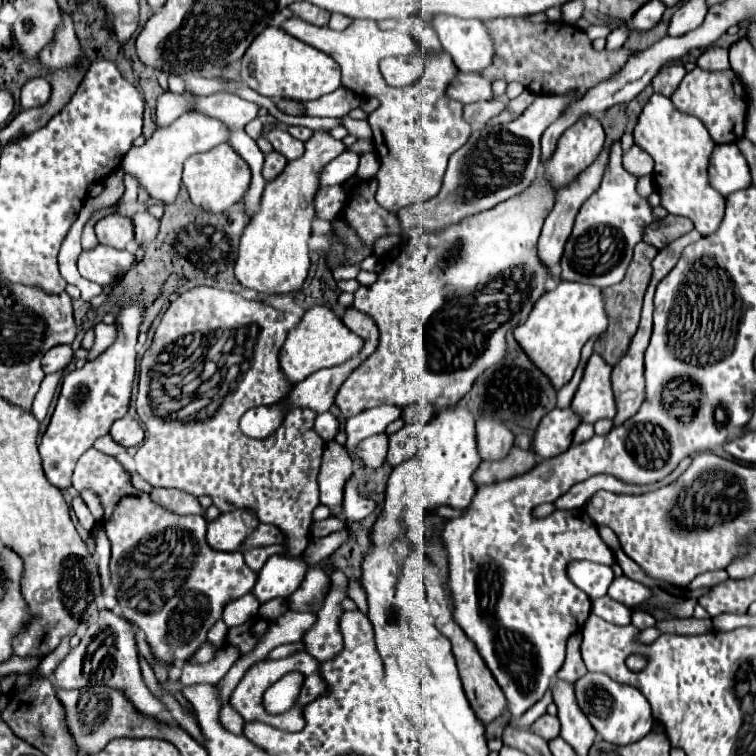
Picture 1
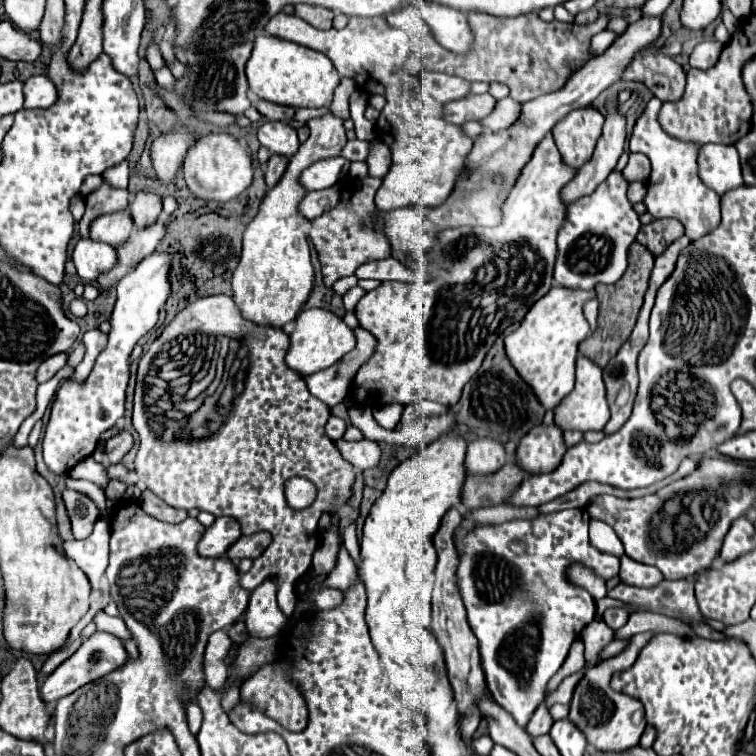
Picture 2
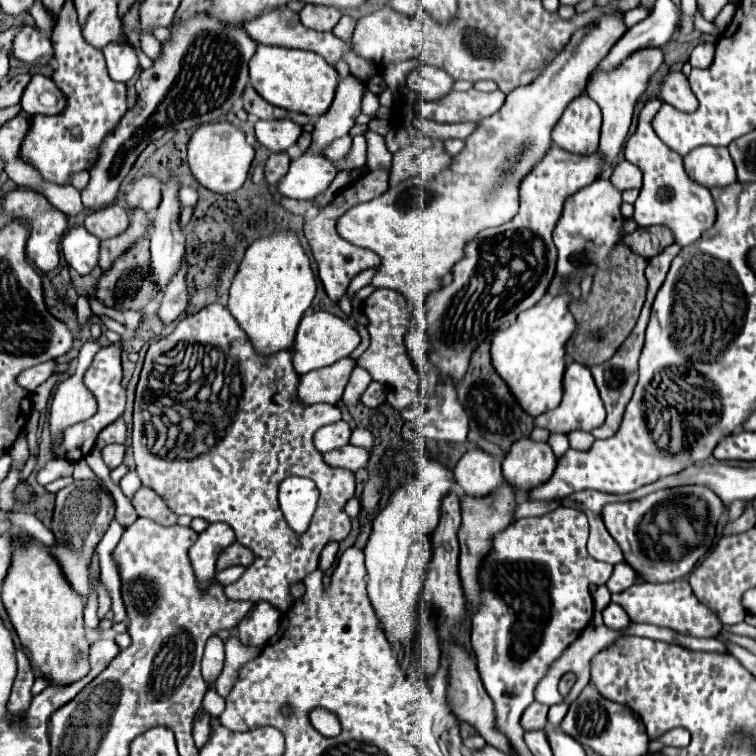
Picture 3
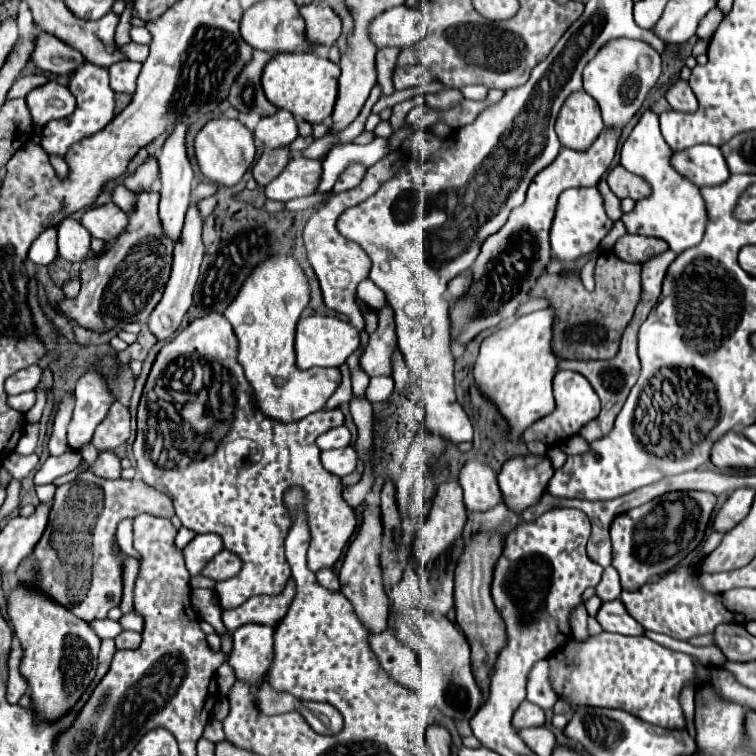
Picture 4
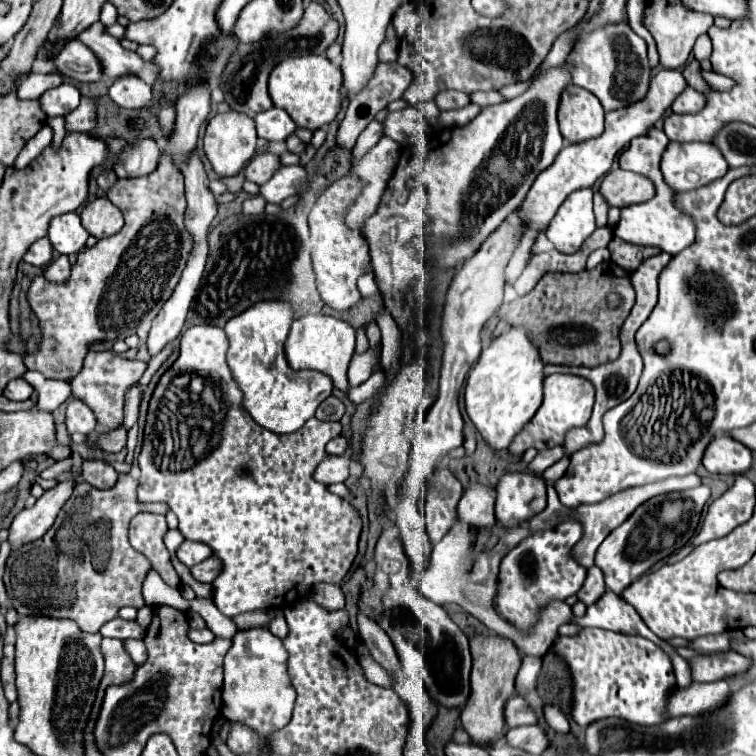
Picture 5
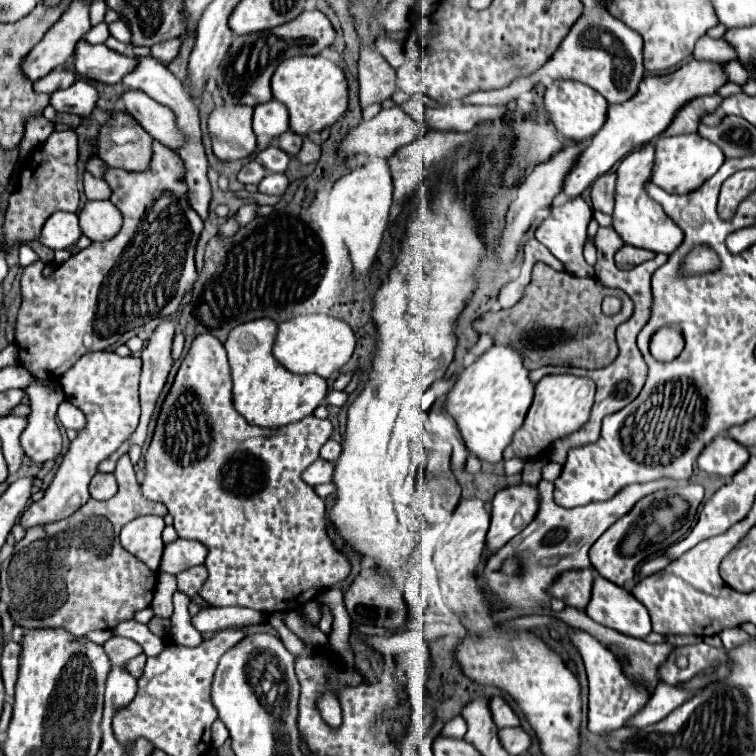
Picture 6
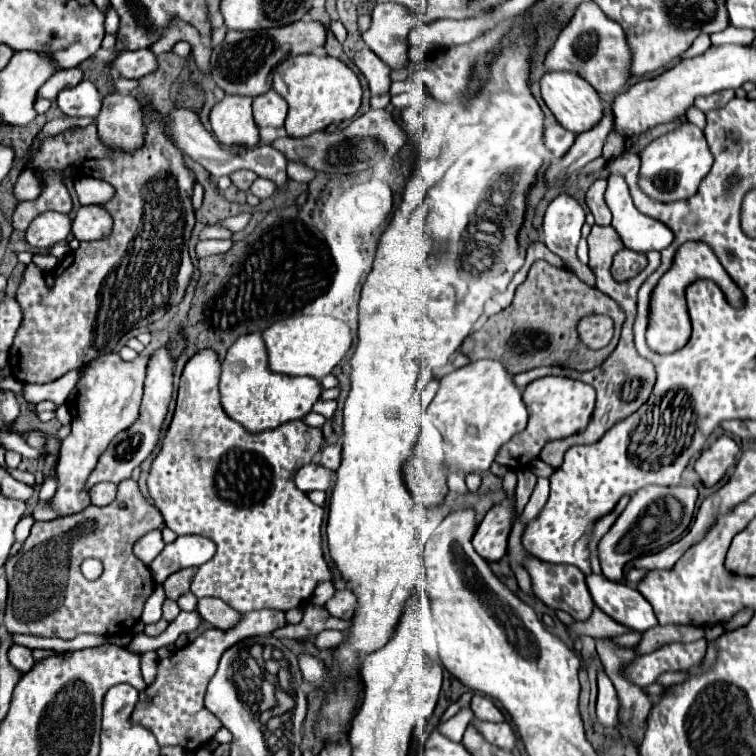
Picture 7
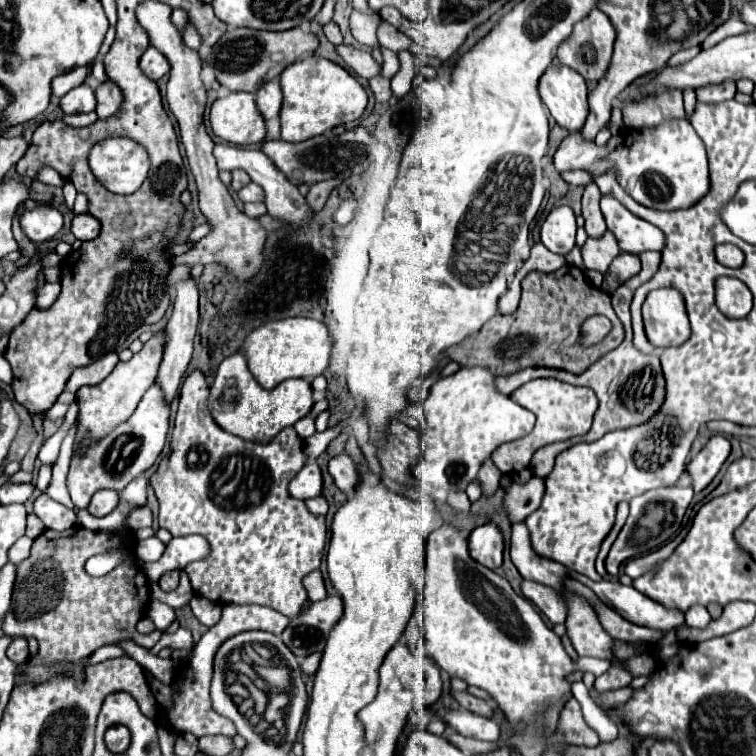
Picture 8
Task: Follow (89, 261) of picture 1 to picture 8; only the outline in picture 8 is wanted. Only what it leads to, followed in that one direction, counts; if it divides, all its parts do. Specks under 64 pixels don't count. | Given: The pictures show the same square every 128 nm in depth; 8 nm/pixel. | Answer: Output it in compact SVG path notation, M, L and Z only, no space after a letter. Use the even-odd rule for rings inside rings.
M38 206L34 210L24 210L20 224L26 236L34 242L46 242L54 238L62 228L62 214L52 206Z

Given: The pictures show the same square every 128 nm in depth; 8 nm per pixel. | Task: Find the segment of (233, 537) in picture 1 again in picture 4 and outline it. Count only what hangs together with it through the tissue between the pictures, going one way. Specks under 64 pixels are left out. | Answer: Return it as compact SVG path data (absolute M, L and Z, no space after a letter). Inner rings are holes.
M200 534L200 536L194 536L194 540L182 552L188 572L192 576L200 574L200 570L204 568L204 564L210 562L210 558L214 558L220 550L222 550L220 536L216 536L216 534ZM192 590L192 606L194 606L194 610L198 612L198 616L202 620L206 620L208 624L214 626L214 630L218 634L226 632L226 626L220 620L222 608L220 608L212 590Z

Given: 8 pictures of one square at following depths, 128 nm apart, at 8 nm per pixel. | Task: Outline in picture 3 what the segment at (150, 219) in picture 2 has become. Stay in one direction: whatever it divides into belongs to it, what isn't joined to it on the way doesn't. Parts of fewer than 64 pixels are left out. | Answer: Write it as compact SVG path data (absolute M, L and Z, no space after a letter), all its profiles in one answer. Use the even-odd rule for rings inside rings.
M144 176L136 180L126 194L128 208L144 208L146 212L154 212L160 204L160 194L162 194L162 182L154 176Z

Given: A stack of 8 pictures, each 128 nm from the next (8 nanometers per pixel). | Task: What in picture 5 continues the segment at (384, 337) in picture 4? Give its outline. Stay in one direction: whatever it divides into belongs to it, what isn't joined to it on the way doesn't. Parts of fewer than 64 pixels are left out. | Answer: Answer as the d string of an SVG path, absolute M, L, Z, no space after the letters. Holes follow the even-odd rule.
M368 350L364 354L354 354L352 362L350 362L350 368L348 368L348 384L350 388L366 382L372 374L372 366L376 362L376 352L374 350Z

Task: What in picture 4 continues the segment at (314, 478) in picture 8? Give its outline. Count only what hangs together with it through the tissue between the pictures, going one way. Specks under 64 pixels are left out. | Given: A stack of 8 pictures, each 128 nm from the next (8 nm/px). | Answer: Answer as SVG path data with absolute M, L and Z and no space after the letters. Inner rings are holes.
M350 446L340 448L340 450L322 452L322 466L338 478L344 478L344 476L352 474L354 468L356 468L356 460L358 460L358 456L356 456L354 448L350 448Z

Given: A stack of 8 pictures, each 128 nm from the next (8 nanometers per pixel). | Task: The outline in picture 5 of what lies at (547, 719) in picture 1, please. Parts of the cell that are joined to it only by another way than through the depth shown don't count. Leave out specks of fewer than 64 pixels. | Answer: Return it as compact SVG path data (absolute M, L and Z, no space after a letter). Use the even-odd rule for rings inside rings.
M512 696L510 700L506 700L506 706L504 706L504 722L506 722L506 728L536 724L536 714L524 698Z

